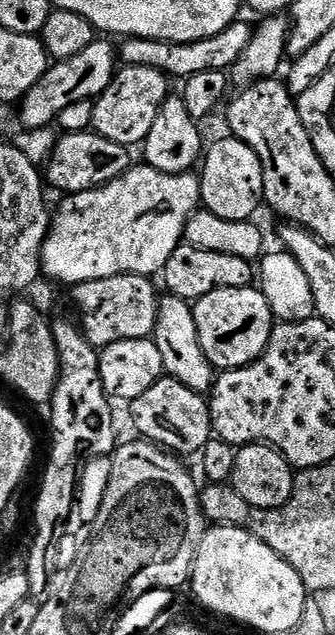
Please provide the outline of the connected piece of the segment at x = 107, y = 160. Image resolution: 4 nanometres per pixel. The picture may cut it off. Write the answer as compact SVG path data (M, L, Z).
M71 131L62 134L49 154L43 175L48 186L61 191L65 195L74 195L90 191L96 187L106 187L111 181L123 177L134 166L130 148L119 145L115 141L107 141L107 137L88 131Z

